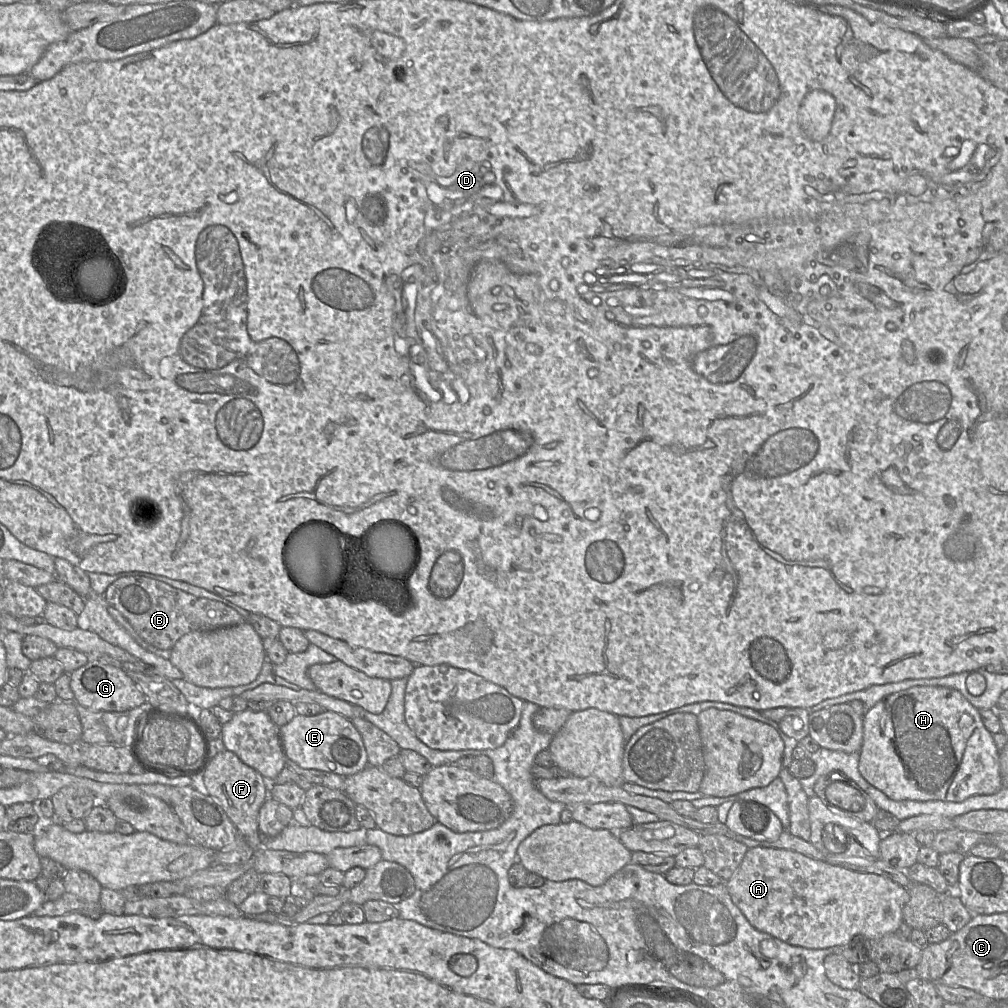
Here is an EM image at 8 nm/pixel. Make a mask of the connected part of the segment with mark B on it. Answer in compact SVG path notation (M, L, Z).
M144 576L117 579L107 587L102 597L128 620L143 640L162 650L171 650L189 632L211 631L245 622L238 612L220 602L196 597Z

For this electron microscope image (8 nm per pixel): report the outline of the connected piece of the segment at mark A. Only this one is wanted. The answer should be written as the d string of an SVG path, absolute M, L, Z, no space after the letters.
M760 846L749 848L734 874L723 882L733 903L754 928L790 945L809 949L845 946L855 936L876 940L895 933L904 922L902 911L909 900L906 888L882 875L854 871L787 849Z

